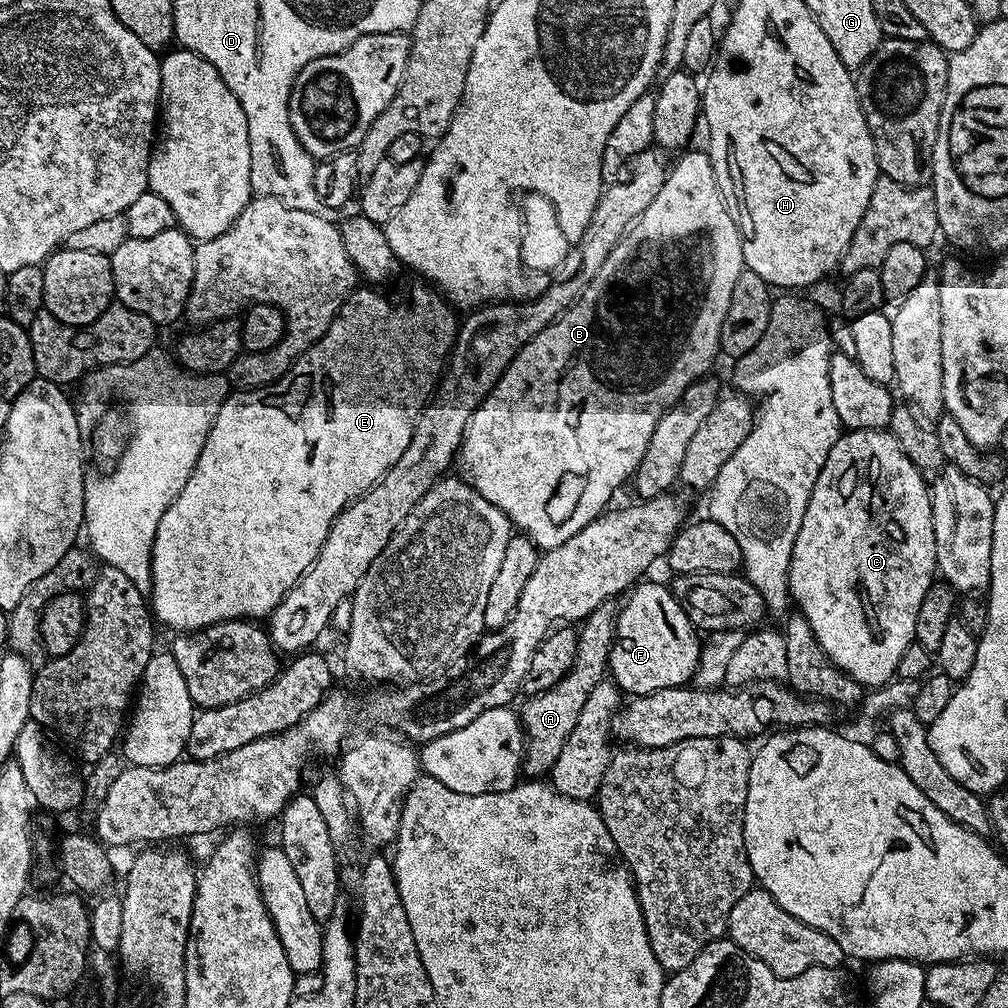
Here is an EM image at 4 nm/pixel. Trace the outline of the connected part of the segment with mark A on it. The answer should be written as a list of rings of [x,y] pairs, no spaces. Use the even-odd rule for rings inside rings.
[[[601,606],[584,617],[578,628],[576,657],[570,670],[557,684],[550,686],[550,690],[529,695],[528,701],[518,708],[520,725],[524,728],[522,772],[525,777],[544,778],[551,773],[558,754],[562,754],[562,746],[566,746],[566,738],[570,738],[574,726],[578,726],[578,717],[582,715],[582,706],[586,706],[586,698],[590,698],[590,690],[605,680],[608,655],[616,638],[617,615],[615,607]]]

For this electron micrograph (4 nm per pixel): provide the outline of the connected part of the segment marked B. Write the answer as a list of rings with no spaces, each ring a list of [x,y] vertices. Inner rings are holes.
[[[685,151],[677,159],[681,160],[669,167],[666,182],[662,190],[658,190],[654,202],[650,202],[650,206],[642,210],[628,233],[616,243],[606,262],[602,262],[602,270],[594,274],[583,294],[553,324],[546,326],[546,330],[542,330],[533,340],[526,342],[526,346],[522,346],[510,366],[500,375],[499,382],[489,390],[488,397],[474,410],[464,431],[464,441],[460,444],[458,453],[458,468],[460,464],[461,470],[464,471],[461,472],[463,479],[494,506],[498,506],[498,510],[505,512],[521,533],[531,537],[537,549],[547,550],[562,546],[566,538],[574,538],[574,534],[578,534],[582,526],[594,522],[594,518],[598,518],[600,513],[613,503],[612,495],[636,475],[636,468],[642,462],[650,436],[664,412],[675,404],[686,386],[690,386],[707,373],[704,371],[715,362],[720,352],[720,331],[726,318],[726,310],[730,310],[730,294],[734,294],[734,282],[738,282],[738,274],[745,271],[742,242],[733,213],[726,203],[726,198],[720,193],[714,166],[707,151],[692,151]]]

